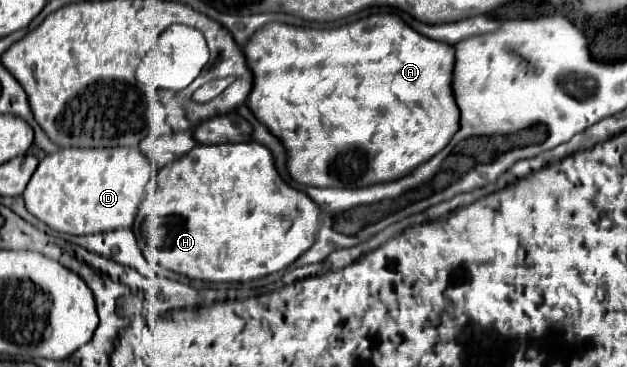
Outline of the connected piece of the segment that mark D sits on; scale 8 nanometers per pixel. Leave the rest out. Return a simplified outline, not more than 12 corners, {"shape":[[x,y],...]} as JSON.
{"shape":[[138,147],[40,161],[26,209],[70,235],[130,227],[156,171]]}

